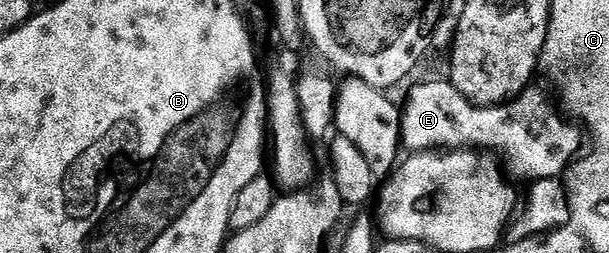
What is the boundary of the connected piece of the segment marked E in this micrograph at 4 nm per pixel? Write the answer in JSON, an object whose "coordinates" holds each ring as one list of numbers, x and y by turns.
{"coordinates":[[449,79,426,80,423,84,416,85,407,94,406,104,403,103,401,105,401,110,402,144,407,153,413,154,431,150,457,150,460,148,493,150,504,157,505,167,511,173,514,171,516,175,523,176,526,182,553,180,561,177,569,169,570,165,574,163,579,153,583,151,583,129,573,119,563,115,555,97,553,100,544,89,537,88,537,86,525,88,519,96,514,97,513,100,505,104,488,104,483,106,474,104,468,98,464,98,464,94,460,94,460,90,456,90,456,86,450,83]]}

